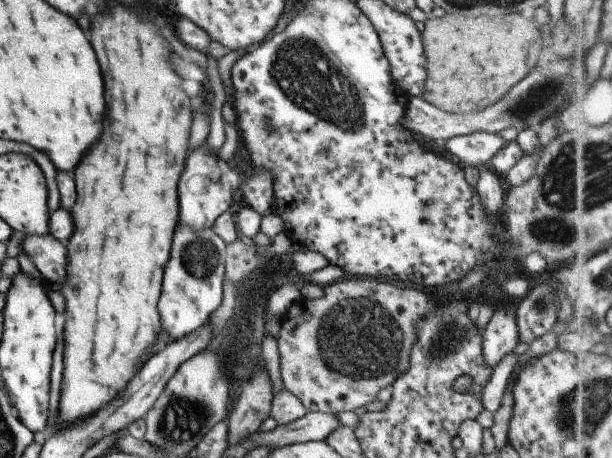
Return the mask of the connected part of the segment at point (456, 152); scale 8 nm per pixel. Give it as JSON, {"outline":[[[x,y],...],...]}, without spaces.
{"outline":[[[475,132],[450,138],[442,146],[460,165],[477,167],[491,160],[505,146],[505,140],[501,140],[498,133]]]}

